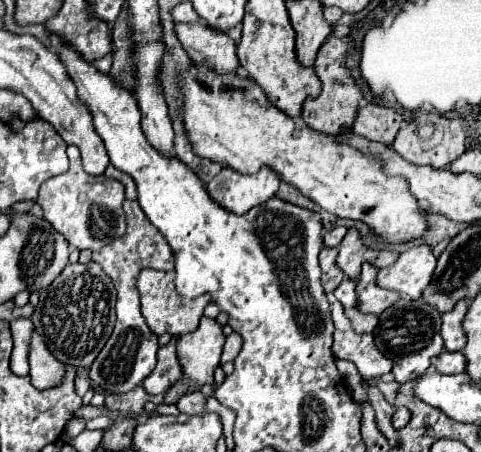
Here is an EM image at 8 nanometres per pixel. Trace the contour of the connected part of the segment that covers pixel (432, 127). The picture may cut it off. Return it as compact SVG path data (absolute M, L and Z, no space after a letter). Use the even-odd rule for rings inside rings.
M423 115L407 125L401 127L401 133L397 133L393 141L393 149L405 159L405 161L419 161L415 165L433 165L435 169L445 167L447 163L455 161L465 151L465 133L461 129L461 119L447 119L439 115Z

